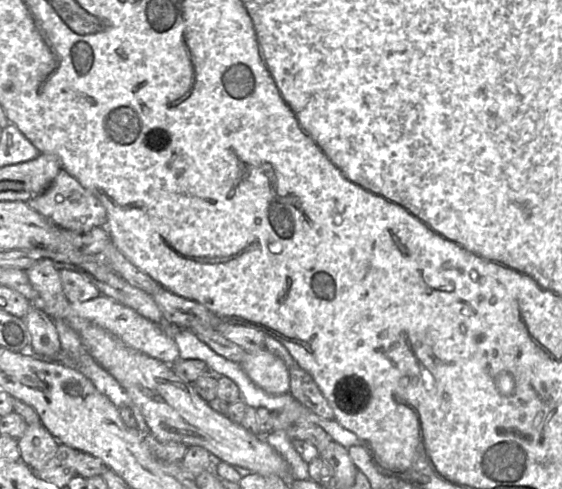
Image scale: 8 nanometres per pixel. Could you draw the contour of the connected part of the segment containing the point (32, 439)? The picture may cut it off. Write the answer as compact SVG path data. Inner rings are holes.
M28 425L17 440L20 461L33 472L42 468L56 453L58 441L43 425Z

